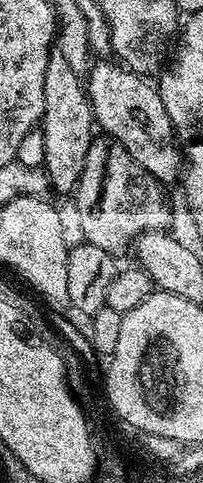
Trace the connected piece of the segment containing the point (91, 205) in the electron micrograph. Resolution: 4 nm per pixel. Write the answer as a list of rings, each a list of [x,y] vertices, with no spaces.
[[[106,136],[92,137],[89,156],[85,160],[83,179],[79,181],[74,191],[75,206],[79,209],[79,230],[82,237],[97,248],[109,252],[113,256],[120,256],[132,249],[133,243],[143,234],[158,234],[167,232],[171,227],[171,206],[163,195],[164,187],[115,138]]]

